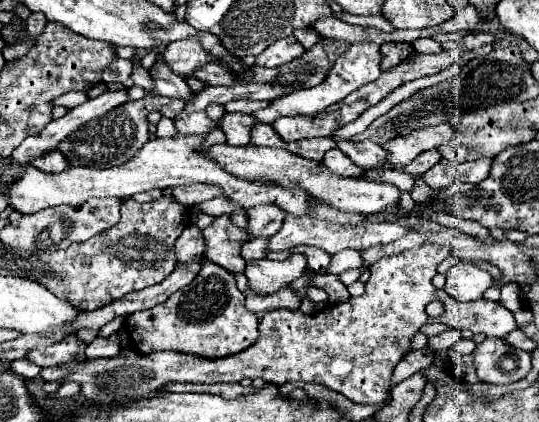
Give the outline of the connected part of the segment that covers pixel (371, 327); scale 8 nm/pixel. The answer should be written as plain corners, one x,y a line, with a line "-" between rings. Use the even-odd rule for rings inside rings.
422,244
396,256
380,258
370,266
370,280
366,282
366,292
362,296
332,304
324,308
324,312
316,314
304,314
302,310
288,308
270,310
260,320
258,342
228,358
204,360
180,352
154,352
150,356
140,356
130,348
128,356
42,368
40,376
48,382
58,378
64,378
64,382
74,380
82,386
82,396
88,402
102,406
152,398
168,382
214,384
240,382
242,378
262,378
268,384
316,382
340,392
352,402
382,404
386,400
392,370
410,352
410,340
420,326
440,322
456,330
468,328
474,334
492,338
502,338
512,332
510,326
488,326
488,316
470,316
468,302
460,302
466,304
466,310
464,306
462,310
456,310
452,296
434,288
432,278
436,274
436,266
448,256
448,246
-
432,300
440,300
444,304
444,314
438,318
430,318
424,310
424,306

